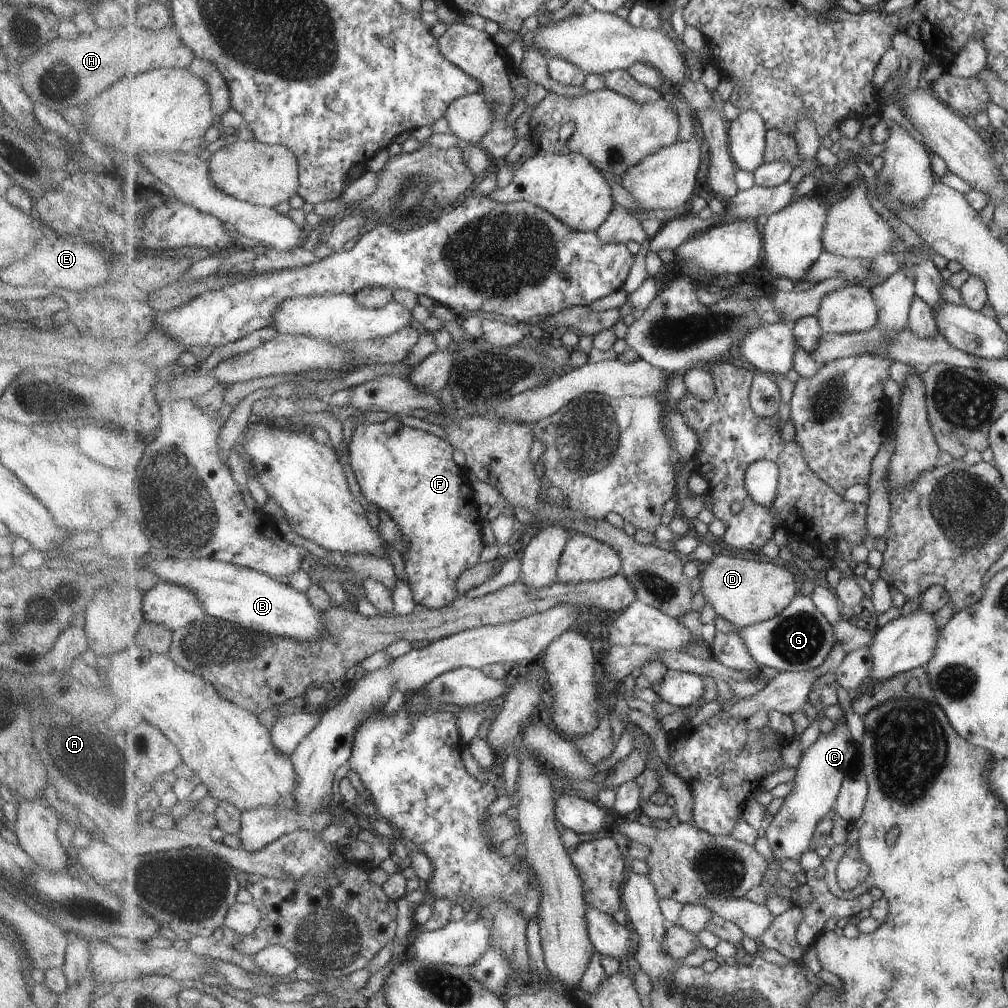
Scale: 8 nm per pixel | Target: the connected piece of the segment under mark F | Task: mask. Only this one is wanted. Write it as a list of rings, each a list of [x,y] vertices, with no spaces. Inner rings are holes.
[[[393,419],[381,423],[357,425],[354,428],[353,438],[351,438],[351,442],[349,442],[347,446],[348,453],[351,454],[351,456],[349,456],[351,468],[353,468],[353,472],[355,472],[356,480],[360,485],[360,490],[366,503],[375,510],[385,510],[405,537],[405,541],[407,542],[405,548],[407,548],[407,551],[402,558],[403,568],[407,575],[409,588],[411,588],[411,592],[413,592],[413,596],[415,597],[415,602],[431,610],[443,610],[450,607],[454,604],[454,601],[457,601],[458,597],[461,596],[459,590],[457,590],[457,580],[459,580],[459,576],[479,564],[481,552],[483,552],[483,548],[486,545],[482,538],[481,530],[484,520],[479,516],[479,502],[478,499],[475,498],[474,488],[466,477],[466,468],[457,465],[457,462],[453,460],[453,454],[455,454],[456,448],[446,439],[439,438],[439,436],[435,436],[435,434],[429,434],[429,432],[420,429],[405,426],[401,421]]]

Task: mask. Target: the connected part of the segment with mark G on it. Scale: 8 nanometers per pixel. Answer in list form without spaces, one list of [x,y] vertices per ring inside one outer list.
[[[810,595],[795,597],[781,614],[771,618],[771,620],[761,621],[761,624],[753,624],[753,626],[739,629],[740,637],[745,642],[747,650],[751,652],[751,656],[754,656],[759,664],[777,668],[780,671],[807,671],[821,666],[829,658],[829,653],[835,644],[835,632],[833,632],[831,622],[822,612],[817,610]]]

